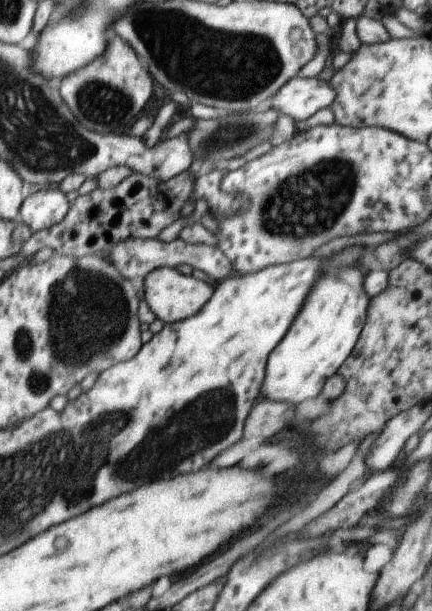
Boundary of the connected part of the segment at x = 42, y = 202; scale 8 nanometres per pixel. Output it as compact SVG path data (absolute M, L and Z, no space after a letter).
M43 188L25 200L21 221L36 234L62 224L70 211L70 199L64 191Z

